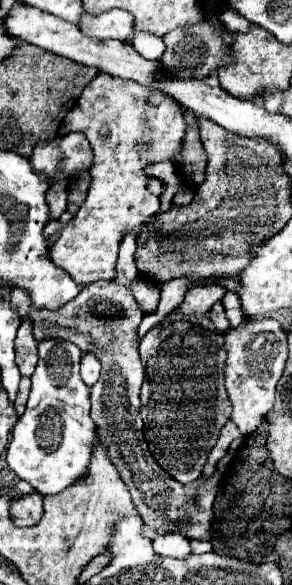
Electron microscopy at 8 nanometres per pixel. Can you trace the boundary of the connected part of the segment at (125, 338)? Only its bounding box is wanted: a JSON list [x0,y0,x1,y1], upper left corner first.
[27,232,221,542]

